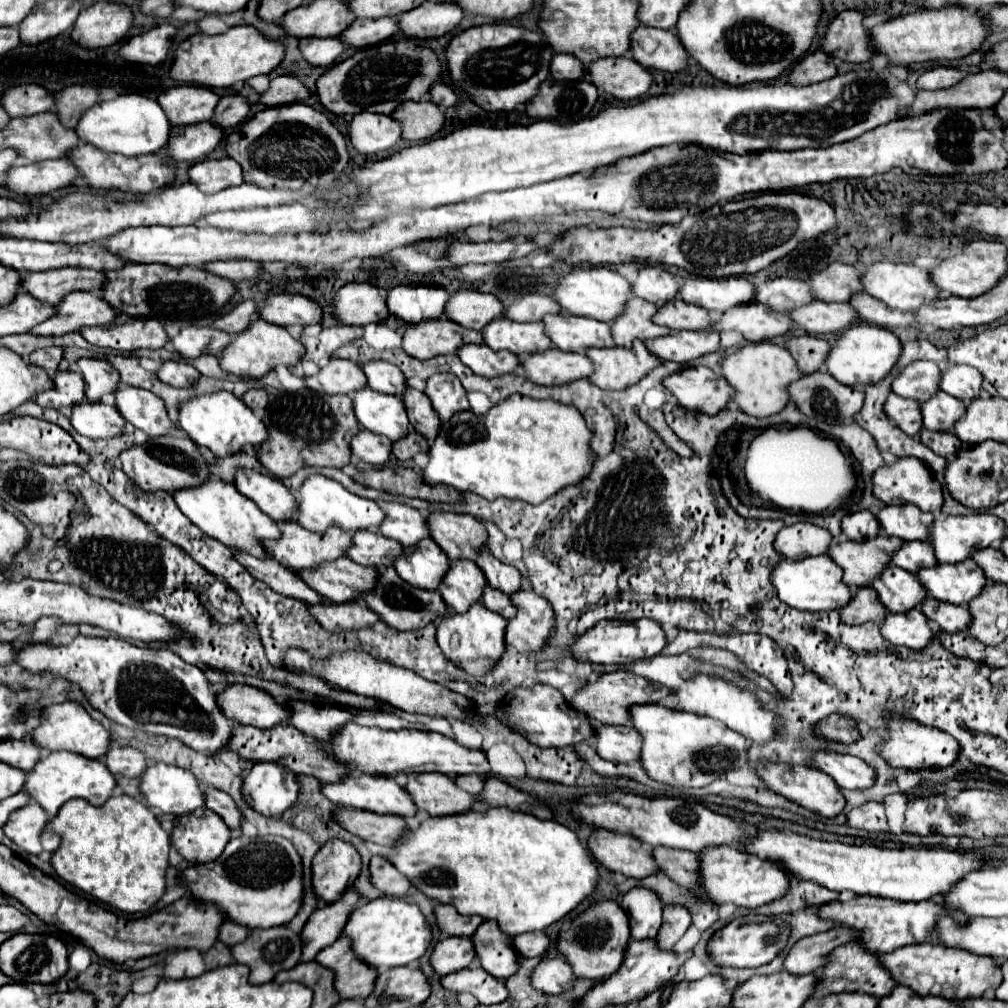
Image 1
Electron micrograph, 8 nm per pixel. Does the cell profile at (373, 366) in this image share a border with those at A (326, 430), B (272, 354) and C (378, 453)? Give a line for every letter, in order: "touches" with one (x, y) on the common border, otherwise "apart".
A: apart
B: apart
C: apart

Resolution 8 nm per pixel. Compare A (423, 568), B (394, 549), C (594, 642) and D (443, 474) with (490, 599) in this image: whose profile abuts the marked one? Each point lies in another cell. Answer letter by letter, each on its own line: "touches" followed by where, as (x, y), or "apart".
A: apart
B: apart
C: apart
D: apart

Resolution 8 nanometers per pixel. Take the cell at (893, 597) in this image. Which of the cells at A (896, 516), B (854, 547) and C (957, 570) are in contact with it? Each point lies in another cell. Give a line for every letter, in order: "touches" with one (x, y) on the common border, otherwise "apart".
A: apart
B: touches (879, 574)
C: touches (920, 585)

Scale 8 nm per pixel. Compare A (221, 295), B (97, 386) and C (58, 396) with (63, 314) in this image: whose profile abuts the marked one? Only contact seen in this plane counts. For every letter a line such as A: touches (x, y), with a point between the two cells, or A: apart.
A: touches (107, 302)
B: apart
C: apart

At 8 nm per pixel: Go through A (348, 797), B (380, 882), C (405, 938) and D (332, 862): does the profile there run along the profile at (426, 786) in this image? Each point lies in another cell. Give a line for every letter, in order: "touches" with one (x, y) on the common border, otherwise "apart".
A: touches (414, 800)
B: apart
C: apart
D: apart

